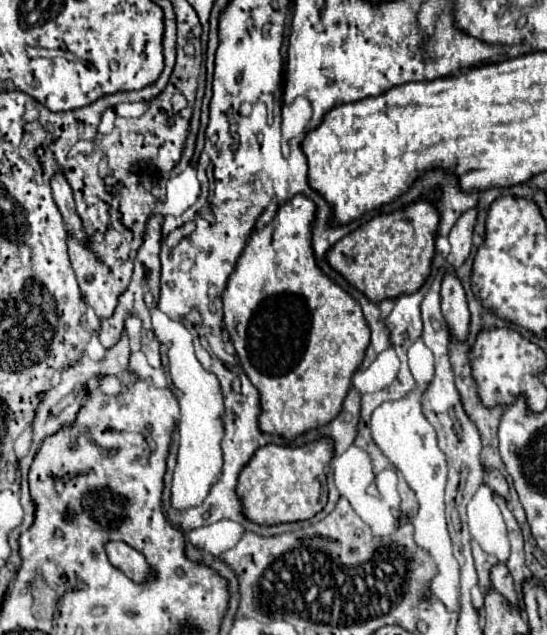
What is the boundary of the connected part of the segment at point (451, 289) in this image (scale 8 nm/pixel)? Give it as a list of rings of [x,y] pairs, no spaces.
[[[446,273],[442,279],[442,313],[448,321],[448,325],[452,327],[454,337],[464,341],[468,335],[470,313],[468,313],[462,283],[454,273]]]

